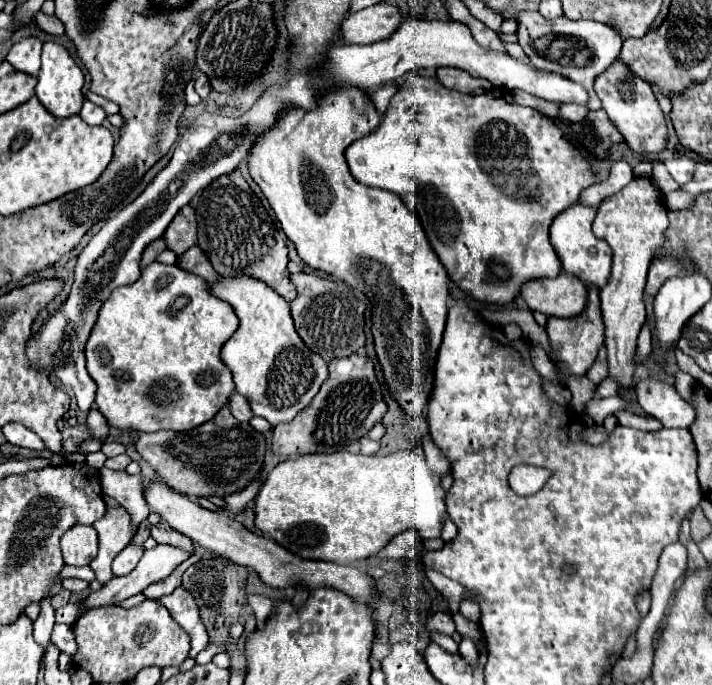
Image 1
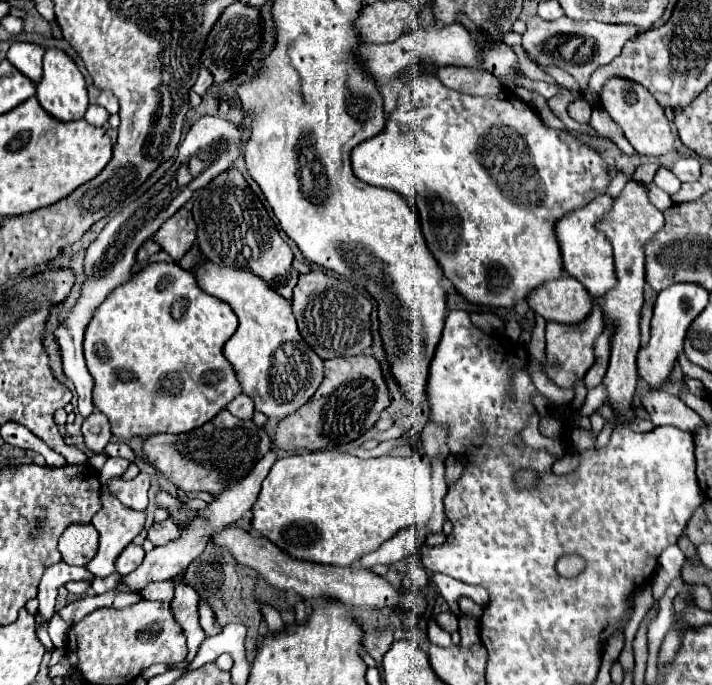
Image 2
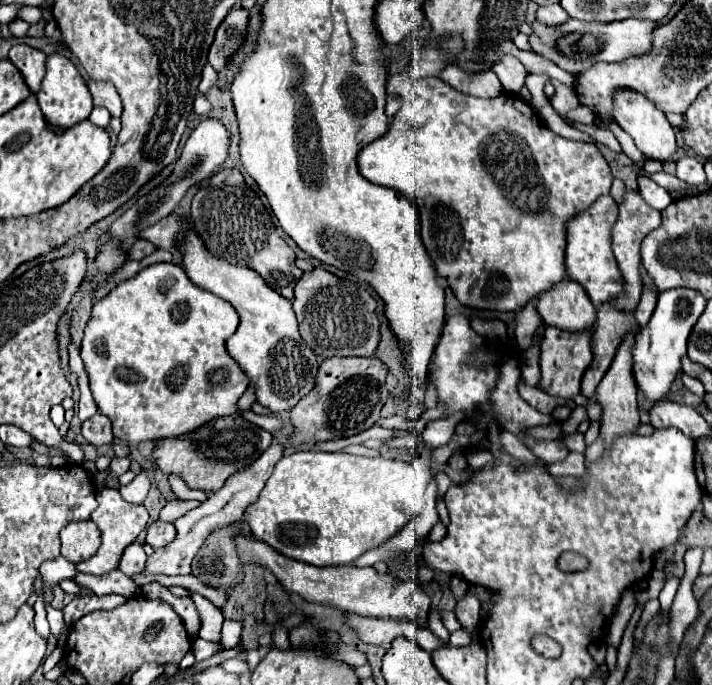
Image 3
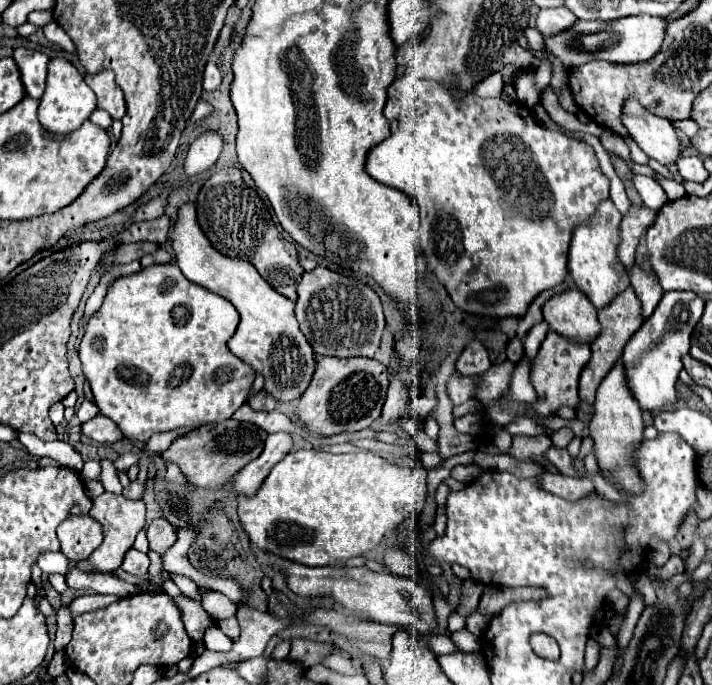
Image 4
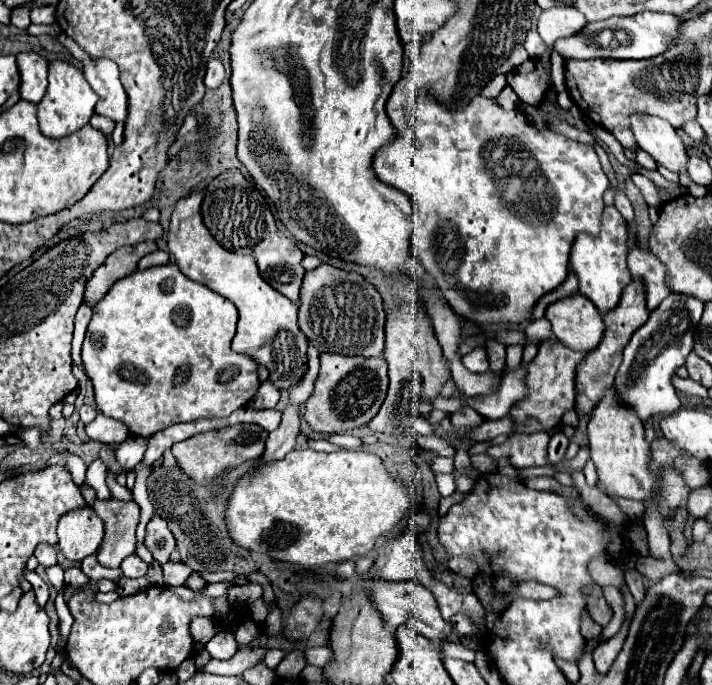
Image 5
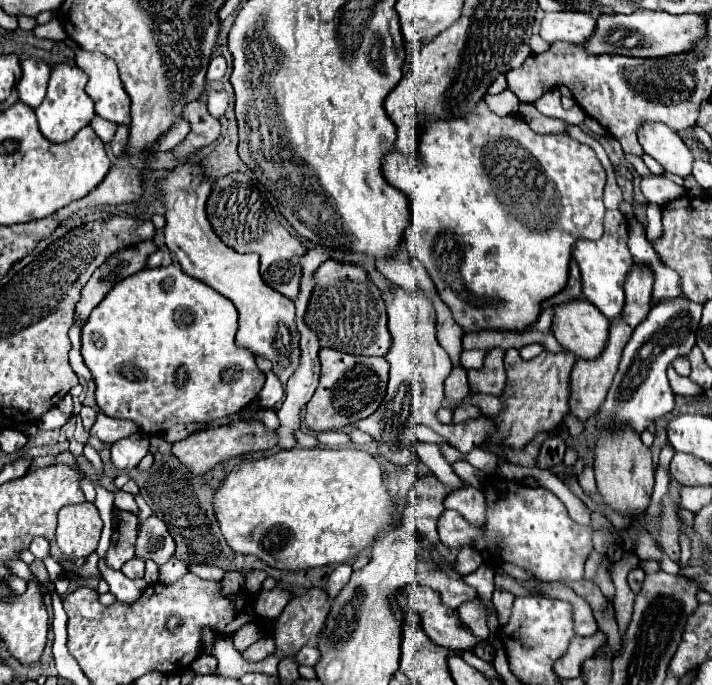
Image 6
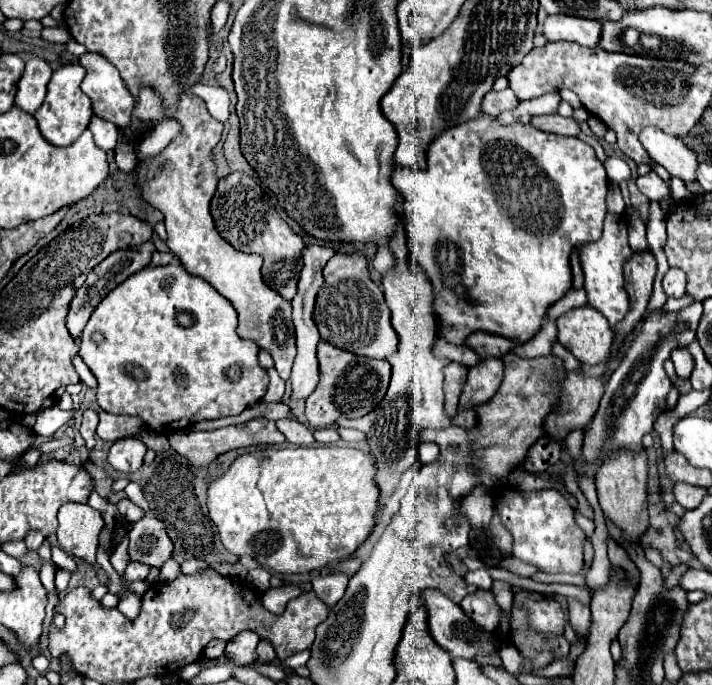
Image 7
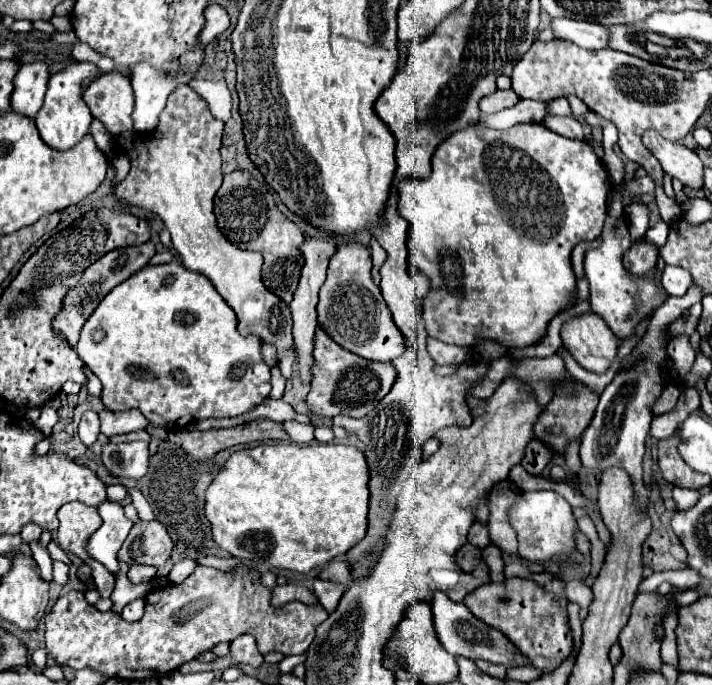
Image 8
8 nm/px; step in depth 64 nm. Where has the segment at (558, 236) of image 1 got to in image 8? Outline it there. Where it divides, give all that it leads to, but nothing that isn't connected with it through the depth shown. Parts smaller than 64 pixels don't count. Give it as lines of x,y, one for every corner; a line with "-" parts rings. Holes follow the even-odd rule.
606,216
604,230
602,230
602,242
598,248
588,248
586,258
584,258
584,270
586,270
586,280
590,284
590,308
598,316
602,316
608,324
608,328
618,336
618,338
628,338
634,334
634,328
640,324
644,316
654,312
666,298
668,294
656,286
657,268
650,271
646,278
634,278
630,276
624,266
622,266
622,256
628,252
632,246
628,226
624,218
614,218

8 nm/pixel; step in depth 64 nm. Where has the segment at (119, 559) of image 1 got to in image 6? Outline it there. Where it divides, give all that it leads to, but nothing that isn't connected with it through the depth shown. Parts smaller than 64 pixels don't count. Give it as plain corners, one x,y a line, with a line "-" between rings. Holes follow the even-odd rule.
132,558
124,564
122,572
128,576
128,578
142,578
144,576
144,560
138,560
138,558

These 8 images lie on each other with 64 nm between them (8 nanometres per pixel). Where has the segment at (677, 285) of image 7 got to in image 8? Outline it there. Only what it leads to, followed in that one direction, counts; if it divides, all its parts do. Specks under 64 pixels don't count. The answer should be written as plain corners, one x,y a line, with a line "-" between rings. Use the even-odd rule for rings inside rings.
666,265
662,274
662,286
670,296
684,296
692,284
692,276
678,266

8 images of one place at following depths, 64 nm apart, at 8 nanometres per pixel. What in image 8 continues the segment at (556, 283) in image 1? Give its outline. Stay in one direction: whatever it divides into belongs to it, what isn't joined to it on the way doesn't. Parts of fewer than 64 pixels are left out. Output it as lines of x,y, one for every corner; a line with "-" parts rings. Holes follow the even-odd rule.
594,312
572,316
562,324
562,344
574,360
596,374
602,374
616,356
618,338

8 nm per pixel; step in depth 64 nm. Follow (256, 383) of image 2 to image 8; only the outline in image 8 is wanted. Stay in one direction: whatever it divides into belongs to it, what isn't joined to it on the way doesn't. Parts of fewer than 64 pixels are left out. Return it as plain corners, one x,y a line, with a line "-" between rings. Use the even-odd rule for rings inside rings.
116,70
92,80
84,90
84,100
88,102
92,116
104,122
114,134
120,151
132,158
130,174
114,190
116,200
124,202
126,206
140,206
156,212
164,220
164,226
172,236
172,246
178,252
182,264
188,270
206,276
214,284
220,296
236,312
238,332
242,336
254,334
262,342
276,346
278,368
284,378
291,379
296,354
292,350
294,338
290,308
284,300
264,288
260,278
260,252
248,252
232,246
218,230
212,212
214,194
222,184
222,160
218,150
224,124
210,114
204,98
200,98
188,84
180,84
168,96
168,104
160,114
156,130
139,133
132,128
130,118
134,106
132,86
-
158,130
162,132
160,140
154,138
-
138,136
142,139
137,140

